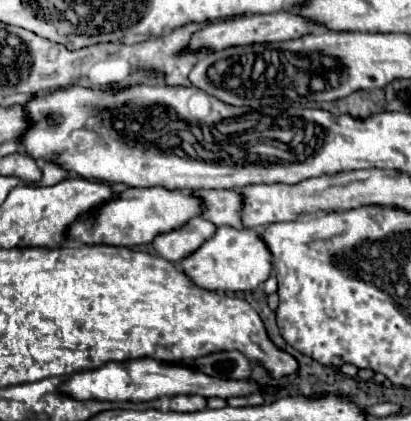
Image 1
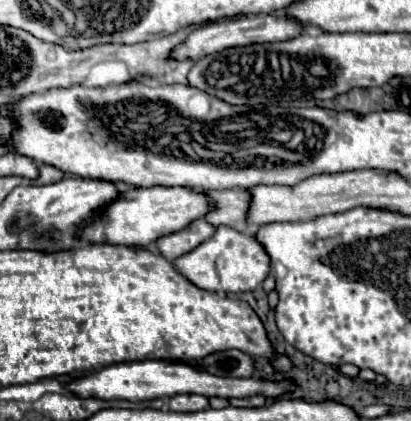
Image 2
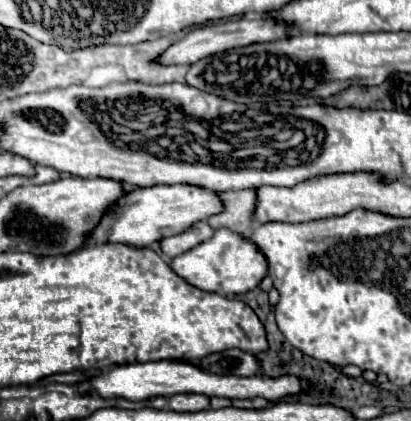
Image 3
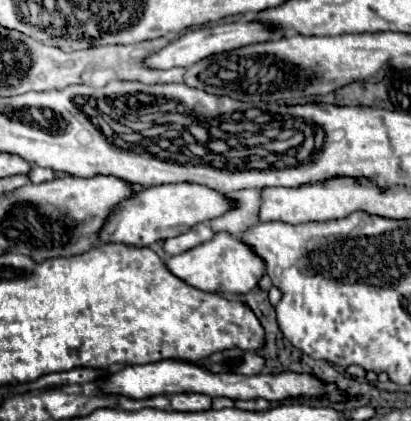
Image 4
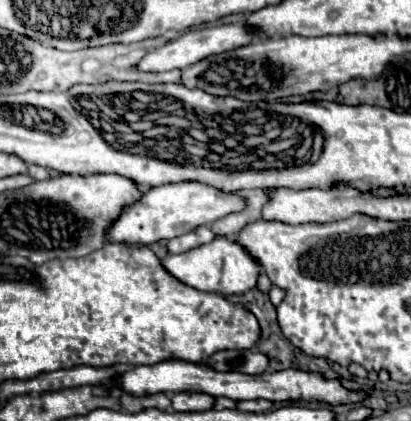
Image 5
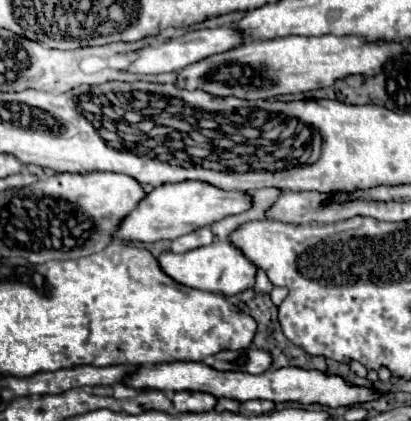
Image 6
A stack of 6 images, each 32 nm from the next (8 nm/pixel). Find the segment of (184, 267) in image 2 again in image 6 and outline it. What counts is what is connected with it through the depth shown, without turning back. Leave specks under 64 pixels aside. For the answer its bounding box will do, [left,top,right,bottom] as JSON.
[158,242,256,294]

